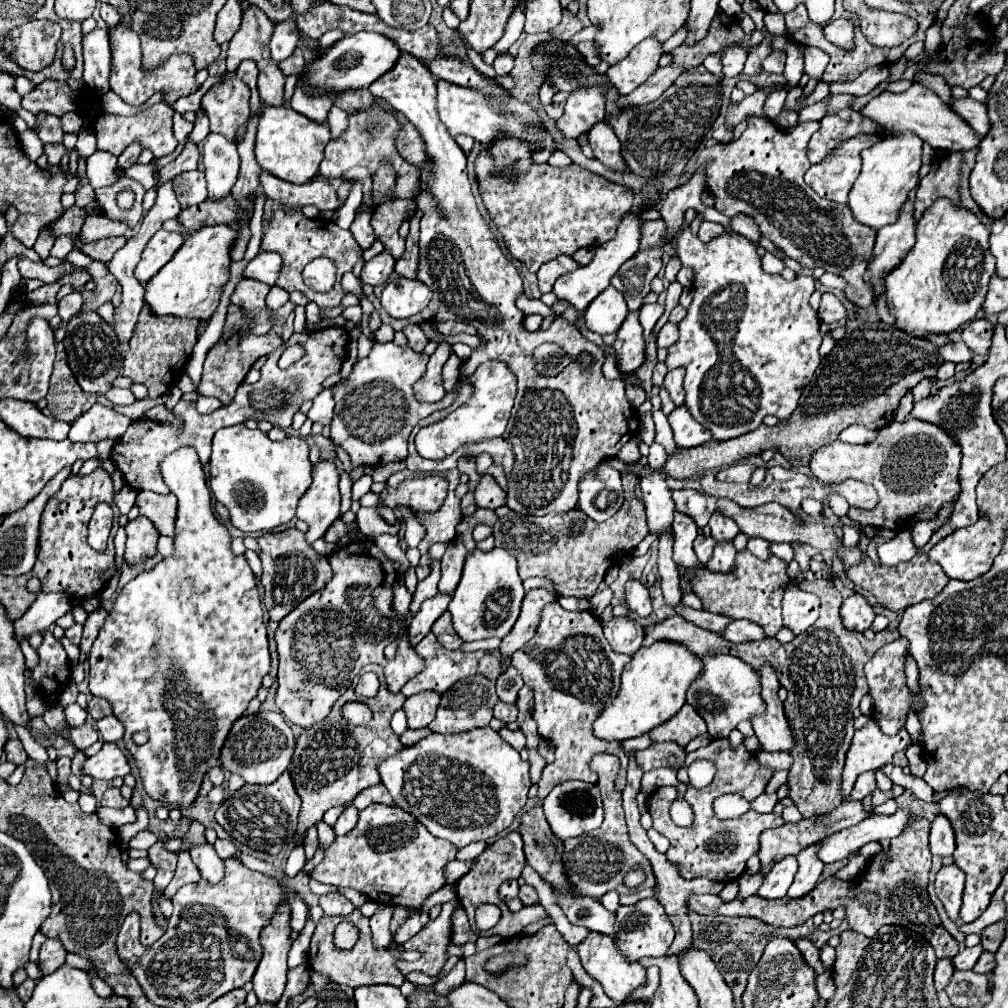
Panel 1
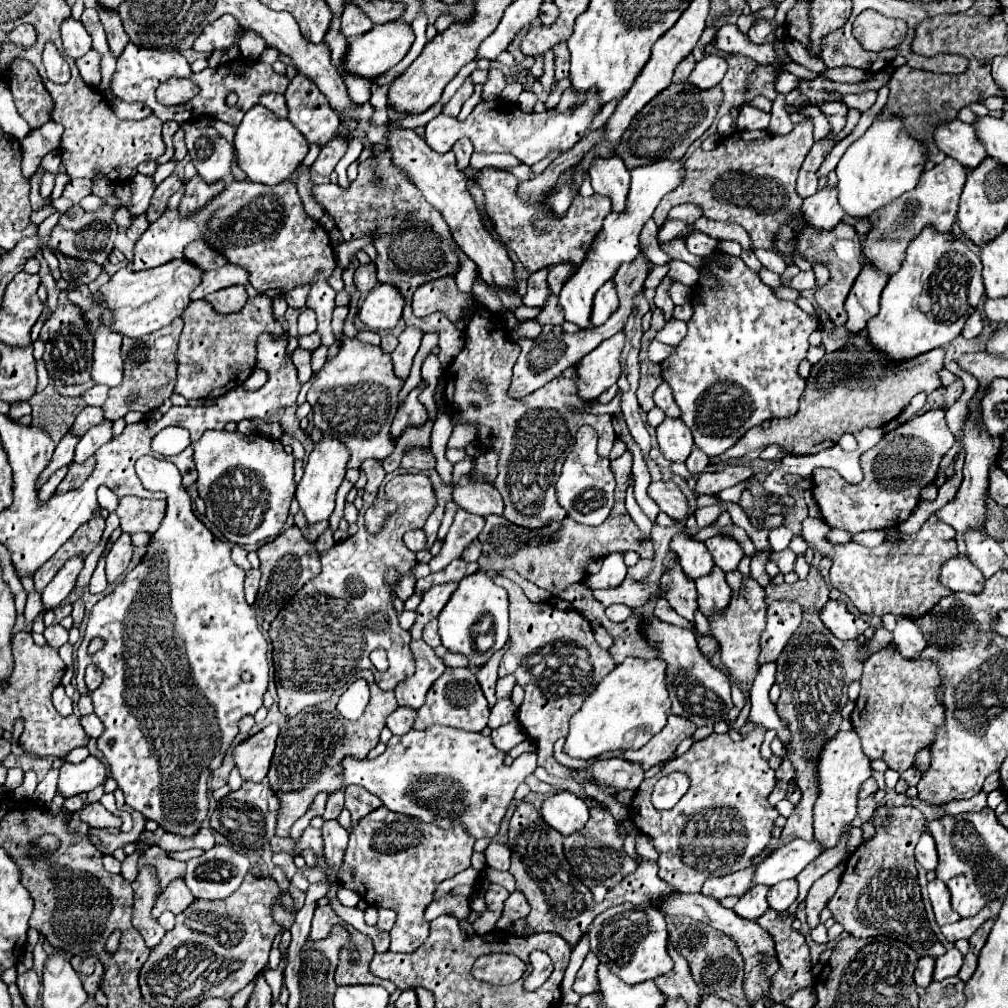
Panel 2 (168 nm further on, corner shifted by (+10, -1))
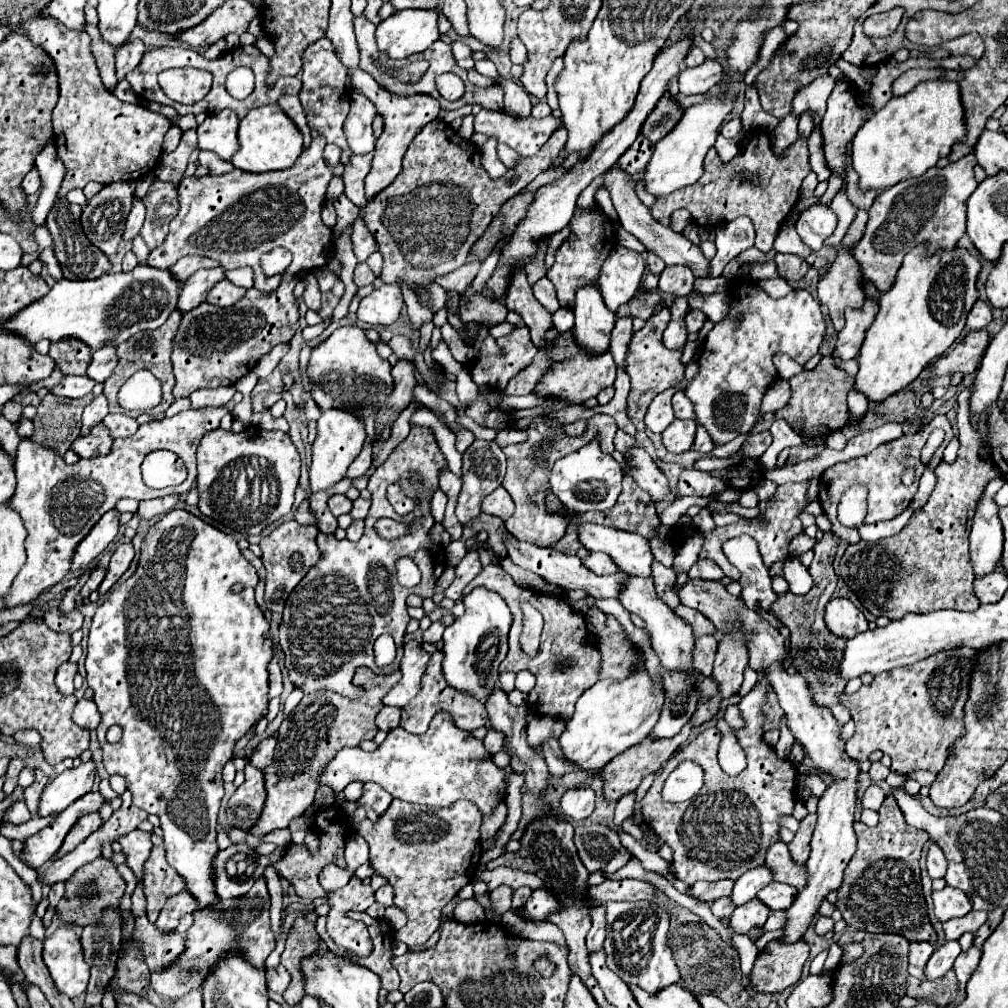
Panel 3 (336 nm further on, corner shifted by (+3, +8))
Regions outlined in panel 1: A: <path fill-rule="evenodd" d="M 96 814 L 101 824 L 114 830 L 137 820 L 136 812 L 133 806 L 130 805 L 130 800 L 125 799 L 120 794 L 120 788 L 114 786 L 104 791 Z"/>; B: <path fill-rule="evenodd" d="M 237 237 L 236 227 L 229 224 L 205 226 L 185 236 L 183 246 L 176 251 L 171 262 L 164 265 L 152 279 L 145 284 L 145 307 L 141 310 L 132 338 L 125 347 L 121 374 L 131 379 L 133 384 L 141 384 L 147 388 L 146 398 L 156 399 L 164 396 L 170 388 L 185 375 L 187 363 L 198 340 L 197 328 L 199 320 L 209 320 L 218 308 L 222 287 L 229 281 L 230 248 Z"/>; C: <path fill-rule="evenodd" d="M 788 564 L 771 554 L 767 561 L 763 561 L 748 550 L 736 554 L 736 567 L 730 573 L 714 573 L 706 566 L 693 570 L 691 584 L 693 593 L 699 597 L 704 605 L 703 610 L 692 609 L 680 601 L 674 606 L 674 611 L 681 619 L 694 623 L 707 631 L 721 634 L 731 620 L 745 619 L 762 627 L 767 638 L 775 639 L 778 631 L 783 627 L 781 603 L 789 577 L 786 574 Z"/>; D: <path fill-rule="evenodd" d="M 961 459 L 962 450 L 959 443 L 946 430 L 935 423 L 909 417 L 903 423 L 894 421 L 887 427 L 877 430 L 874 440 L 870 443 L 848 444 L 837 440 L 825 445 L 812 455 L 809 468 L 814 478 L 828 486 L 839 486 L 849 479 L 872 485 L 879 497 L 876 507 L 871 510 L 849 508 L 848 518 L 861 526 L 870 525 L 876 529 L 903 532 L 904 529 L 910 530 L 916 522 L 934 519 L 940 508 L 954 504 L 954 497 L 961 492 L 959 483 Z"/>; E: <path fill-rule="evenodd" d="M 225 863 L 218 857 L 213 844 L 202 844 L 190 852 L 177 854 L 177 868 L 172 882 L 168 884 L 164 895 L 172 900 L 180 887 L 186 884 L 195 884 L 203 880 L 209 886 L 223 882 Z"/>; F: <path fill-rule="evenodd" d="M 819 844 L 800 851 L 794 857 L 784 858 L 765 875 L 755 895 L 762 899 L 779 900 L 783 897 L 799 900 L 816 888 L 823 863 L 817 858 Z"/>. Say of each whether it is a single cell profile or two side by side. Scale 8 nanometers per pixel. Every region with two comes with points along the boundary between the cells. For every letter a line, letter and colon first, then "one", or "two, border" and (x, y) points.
A: two, border (129, 805), (123, 808), (100, 806)
B: two, border (145, 305), (157, 317), (195, 317), (198, 320)
C: two, border (703, 610), (722, 614), (730, 620)
D: one
E: two, border (189, 852), (195, 866), (201, 879)
F: two, border (794, 857), (796, 860), (796, 871), (787, 888), (787, 896)

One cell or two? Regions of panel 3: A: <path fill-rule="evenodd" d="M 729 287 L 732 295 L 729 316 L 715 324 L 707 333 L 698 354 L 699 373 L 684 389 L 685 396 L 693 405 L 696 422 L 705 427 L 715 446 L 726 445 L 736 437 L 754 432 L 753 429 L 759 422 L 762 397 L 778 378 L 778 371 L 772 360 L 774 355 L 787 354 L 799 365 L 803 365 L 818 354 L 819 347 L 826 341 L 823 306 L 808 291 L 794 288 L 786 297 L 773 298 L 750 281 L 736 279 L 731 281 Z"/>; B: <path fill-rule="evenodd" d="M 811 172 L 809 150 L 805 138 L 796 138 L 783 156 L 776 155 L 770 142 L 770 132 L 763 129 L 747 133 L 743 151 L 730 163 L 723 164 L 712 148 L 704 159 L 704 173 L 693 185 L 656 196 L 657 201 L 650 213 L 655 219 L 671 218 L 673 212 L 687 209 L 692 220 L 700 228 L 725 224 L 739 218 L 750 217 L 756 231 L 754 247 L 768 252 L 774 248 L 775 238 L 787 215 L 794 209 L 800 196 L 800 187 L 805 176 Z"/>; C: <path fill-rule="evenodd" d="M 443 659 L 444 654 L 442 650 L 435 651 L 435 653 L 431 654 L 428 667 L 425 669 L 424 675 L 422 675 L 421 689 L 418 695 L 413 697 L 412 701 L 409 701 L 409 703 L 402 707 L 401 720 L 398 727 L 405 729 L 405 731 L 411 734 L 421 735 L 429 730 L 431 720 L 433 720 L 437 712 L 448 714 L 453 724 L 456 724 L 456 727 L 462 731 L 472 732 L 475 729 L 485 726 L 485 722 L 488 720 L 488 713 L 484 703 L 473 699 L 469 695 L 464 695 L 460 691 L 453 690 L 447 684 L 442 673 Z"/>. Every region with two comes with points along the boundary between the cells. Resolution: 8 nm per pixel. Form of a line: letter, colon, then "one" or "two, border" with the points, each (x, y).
A: one
B: one
C: one

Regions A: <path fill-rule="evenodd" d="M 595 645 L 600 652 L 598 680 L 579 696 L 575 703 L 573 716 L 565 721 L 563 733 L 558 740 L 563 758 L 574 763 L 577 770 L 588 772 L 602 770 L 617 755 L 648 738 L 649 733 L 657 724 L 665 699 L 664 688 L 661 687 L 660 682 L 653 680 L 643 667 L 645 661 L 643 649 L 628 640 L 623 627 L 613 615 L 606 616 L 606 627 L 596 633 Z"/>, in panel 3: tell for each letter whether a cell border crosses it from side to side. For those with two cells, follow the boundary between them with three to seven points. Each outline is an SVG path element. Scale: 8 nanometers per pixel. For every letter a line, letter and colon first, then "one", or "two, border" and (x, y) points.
A: two, border (642, 667), (636, 668), (621, 679), (602, 678), (598, 680)

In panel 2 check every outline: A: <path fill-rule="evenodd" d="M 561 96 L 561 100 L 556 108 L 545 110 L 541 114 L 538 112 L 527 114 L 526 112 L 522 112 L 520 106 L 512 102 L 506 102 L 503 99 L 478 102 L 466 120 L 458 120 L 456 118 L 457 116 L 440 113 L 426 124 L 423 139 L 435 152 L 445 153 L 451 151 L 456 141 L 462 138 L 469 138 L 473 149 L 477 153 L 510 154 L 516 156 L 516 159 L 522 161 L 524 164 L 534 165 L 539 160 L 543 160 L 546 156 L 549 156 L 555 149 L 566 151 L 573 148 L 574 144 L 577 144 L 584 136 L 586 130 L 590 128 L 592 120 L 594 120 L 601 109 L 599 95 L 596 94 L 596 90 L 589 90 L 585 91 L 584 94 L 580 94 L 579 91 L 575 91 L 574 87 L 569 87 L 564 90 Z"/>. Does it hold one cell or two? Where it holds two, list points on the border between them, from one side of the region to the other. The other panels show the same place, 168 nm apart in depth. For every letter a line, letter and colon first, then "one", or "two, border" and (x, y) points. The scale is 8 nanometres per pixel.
A: one

